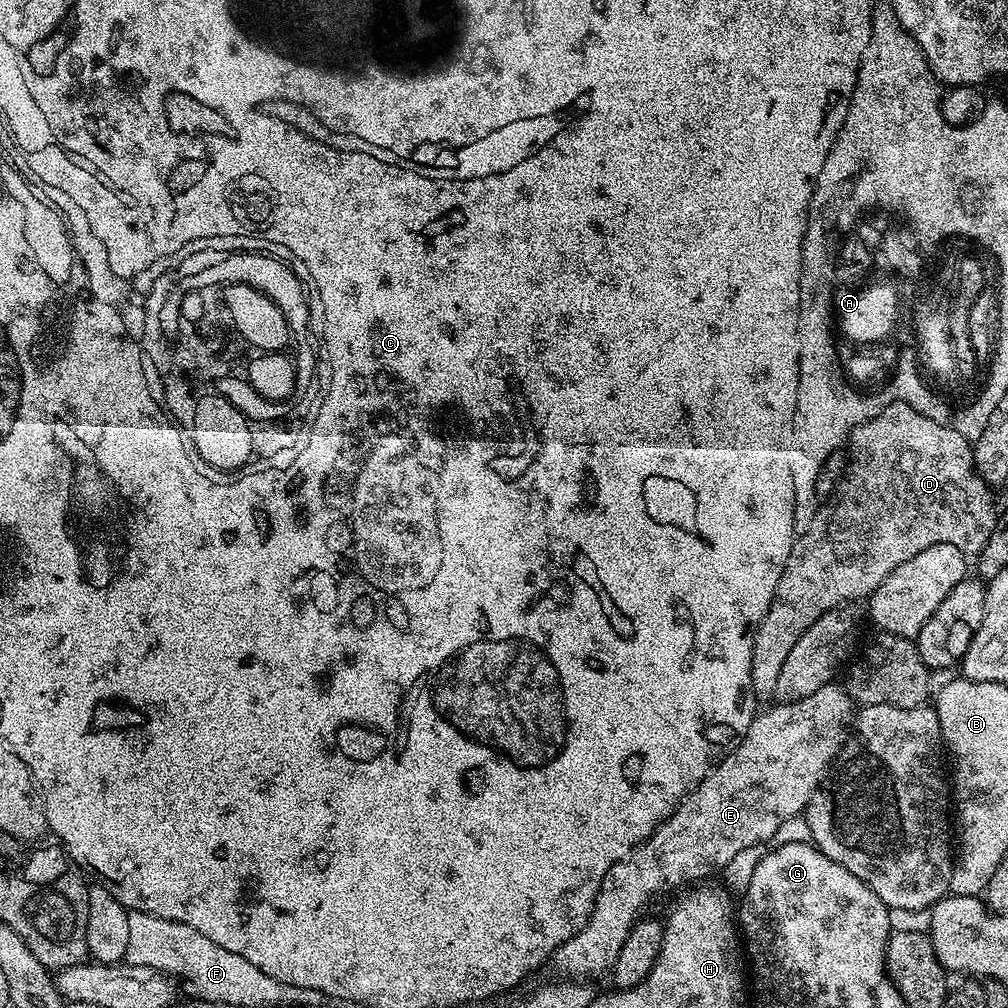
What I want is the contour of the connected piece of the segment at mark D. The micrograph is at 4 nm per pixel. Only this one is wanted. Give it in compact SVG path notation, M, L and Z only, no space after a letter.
M899 402L888 404L880 410L877 416L872 416L866 422L859 424L847 438L846 452L852 455L853 468L845 474L844 481L836 488L836 493L825 504L823 501L817 507L810 526L797 535L796 543L792 545L790 558L782 570L782 578L778 578L776 596L770 602L770 610L766 614L766 618L762 618L762 622L756 631L754 658L750 666L750 674L752 675L751 695L753 697L775 697L778 678L782 671L782 662L786 662L786 654L790 654L790 649L794 646L794 642L798 642L801 634L810 626L814 626L814 622L818 622L818 618L822 618L822 614L852 602L848 600L861 599L860 601L863 601L871 596L874 590L878 590L878 586L882 586L882 582L886 582L886 578L890 578L890 574L894 574L894 570L898 570L898 566L902 566L902 562L906 562L909 558L914 558L914 554L922 554L922 550L926 550L935 544L958 546L958 550L962 550L965 557L976 558L989 541L990 532L995 528L998 507L996 508L995 502L992 501L993 489L983 475L974 467L974 448L970 443L969 437L962 435L958 430L939 424L929 416L922 415L909 404L901 404Z

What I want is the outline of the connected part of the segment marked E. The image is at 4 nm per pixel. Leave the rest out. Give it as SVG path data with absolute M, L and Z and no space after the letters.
M833 682L822 686L822 690L814 690L814 694L810 694L801 700L790 700L787 702L773 703L773 708L768 708L764 713L757 715L753 719L750 730L742 738L742 742L733 752L727 753L724 759L708 773L700 779L700 783L687 792L686 795L680 800L679 806L670 813L669 816L662 823L656 827L651 836L642 844L637 844L633 848L632 853L625 859L619 860L614 866L610 866L610 870L606 874L606 878L600 887L600 893L596 896L596 901L592 907L590 918L586 922L586 926L582 926L582 930L578 930L578 934L574 934L570 939L565 942L562 947L558 949L554 957L554 965L561 973L559 974L564 978L592 978L588 976L600 976L607 973L614 966L614 962L618 958L618 950L622 950L622 942L626 942L626 938L630 934L630 930L636 925L637 920L641 919L644 907L655 898L659 892L664 892L667 888L678 888L682 884L691 885L693 882L704 882L707 876L712 876L719 873L726 867L731 859L735 857L741 850L746 850L749 846L756 846L771 841L772 836L778 830L778 826L782 826L782 822L786 822L790 818L801 815L804 807L810 802L810 798L814 794L814 790L820 786L824 781L825 776L828 775L830 769L833 767L834 761L840 755L840 749L845 747L846 740L844 740L844 731L849 731L850 721L854 716L854 703L851 697L847 695L844 688L839 683Z

